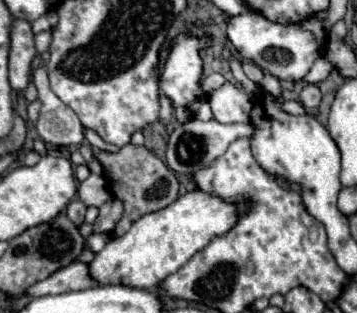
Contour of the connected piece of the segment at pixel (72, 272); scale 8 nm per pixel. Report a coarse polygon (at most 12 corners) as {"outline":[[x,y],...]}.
{"outline":[[73,262],[35,282],[27,296],[95,288],[85,262]]}

